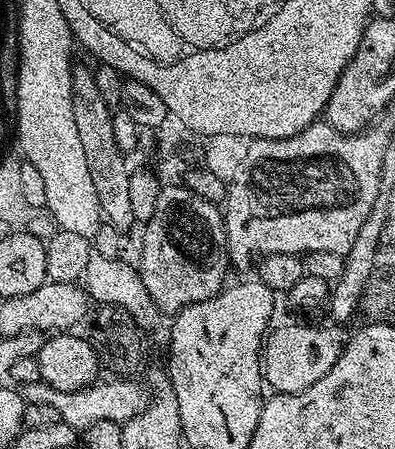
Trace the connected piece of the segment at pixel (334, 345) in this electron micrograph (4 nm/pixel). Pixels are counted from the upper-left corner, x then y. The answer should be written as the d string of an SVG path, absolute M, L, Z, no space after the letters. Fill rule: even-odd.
M331 323L329 327L309 325L283 325L276 327L266 336L262 348L262 378L276 394L294 395L303 392L321 380L334 367L341 356L346 332L340 324Z

